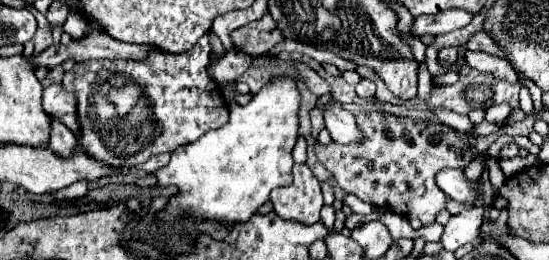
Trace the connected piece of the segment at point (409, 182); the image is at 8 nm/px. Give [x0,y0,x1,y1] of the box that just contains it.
[315,112,471,226]

